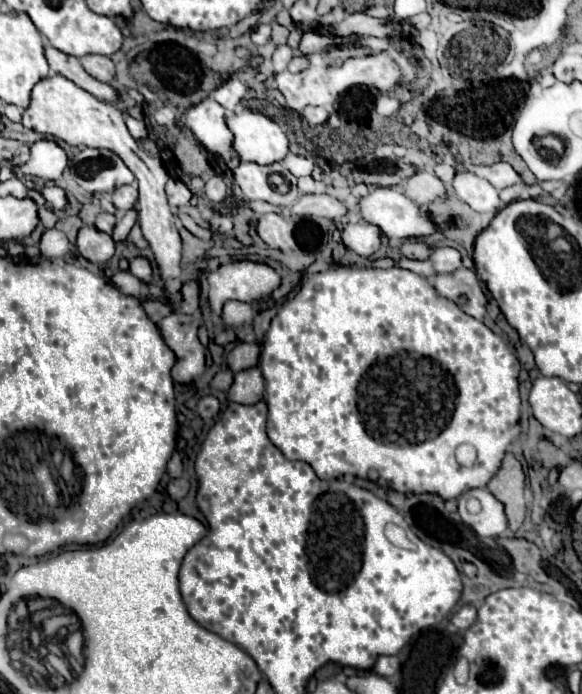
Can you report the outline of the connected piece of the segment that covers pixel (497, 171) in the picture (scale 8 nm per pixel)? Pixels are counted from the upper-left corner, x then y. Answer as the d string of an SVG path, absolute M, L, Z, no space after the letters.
M496 162L490 166L470 166L470 170L474 170L474 174L478 174L480 178L488 180L498 190L514 186L516 182L520 182L518 172L508 162Z

